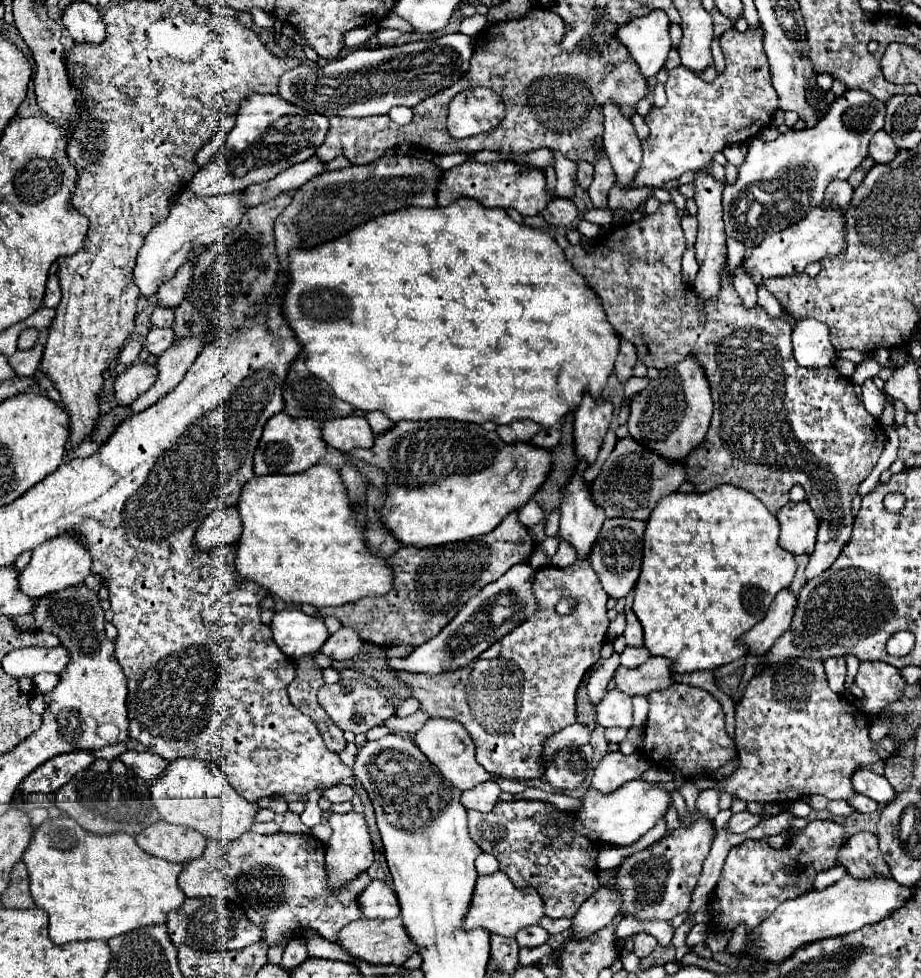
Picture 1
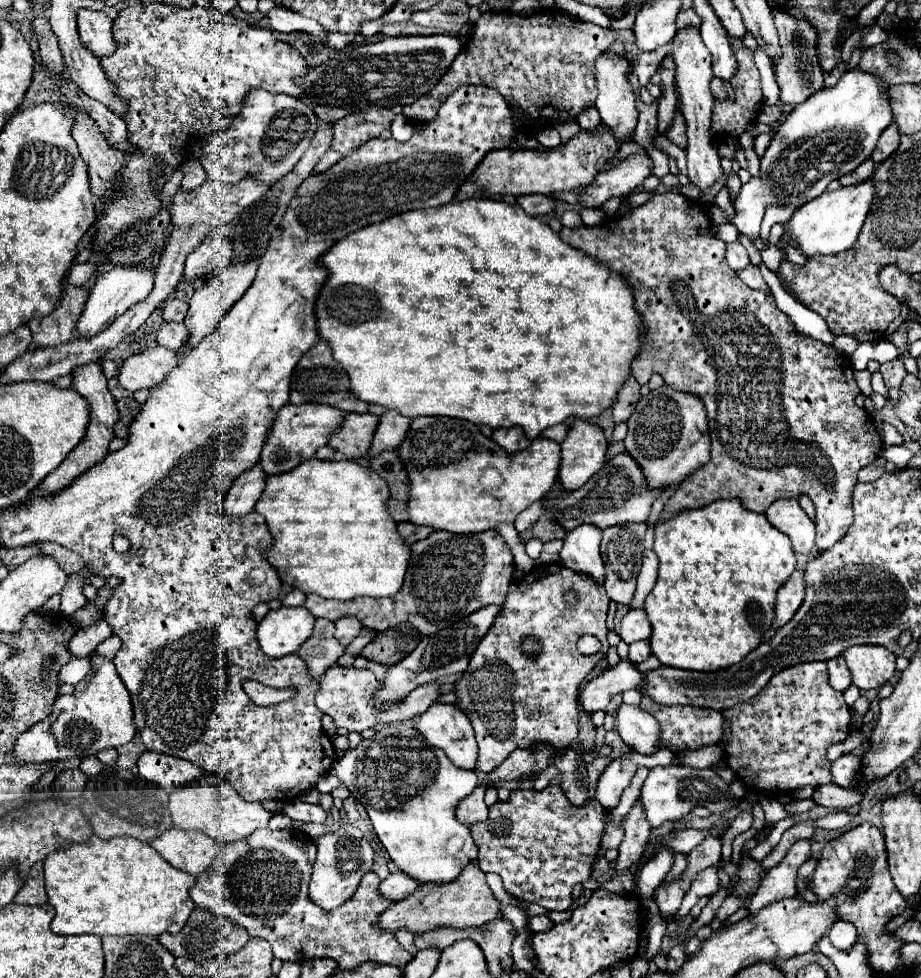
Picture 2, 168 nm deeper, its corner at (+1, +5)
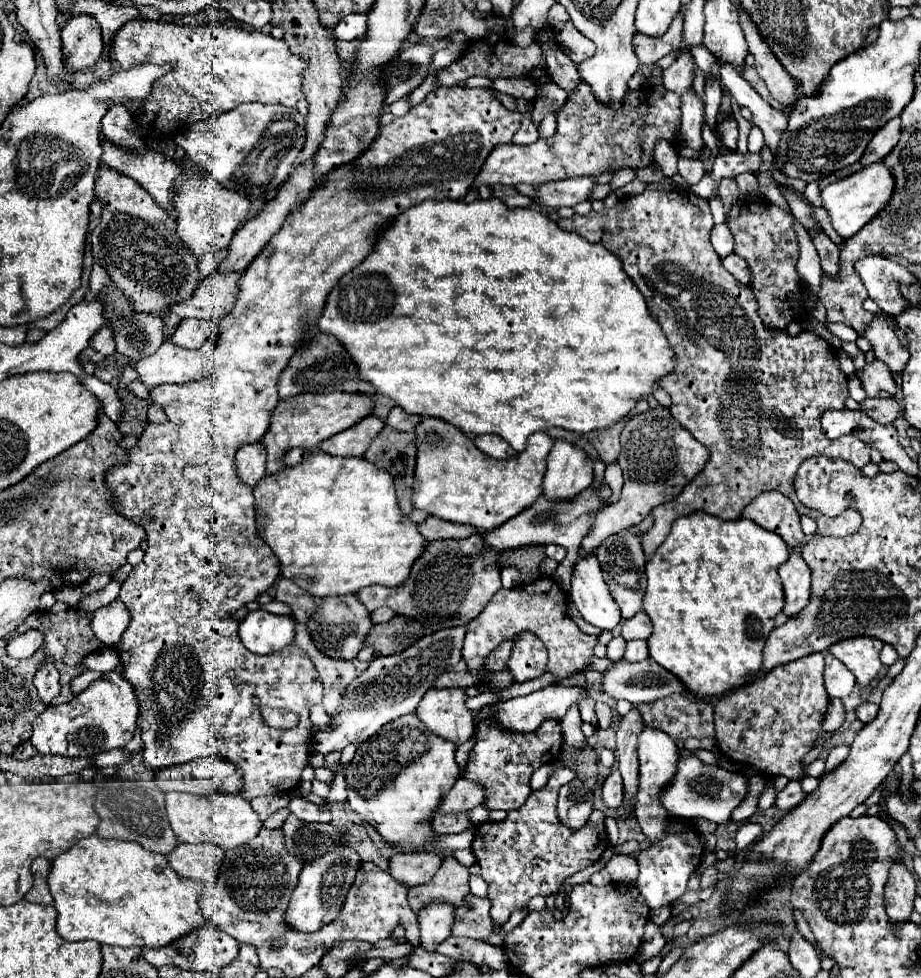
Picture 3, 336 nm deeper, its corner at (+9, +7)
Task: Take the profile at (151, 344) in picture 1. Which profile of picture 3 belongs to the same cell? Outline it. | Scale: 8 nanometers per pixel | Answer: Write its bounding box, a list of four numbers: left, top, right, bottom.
[172,319,218,349]

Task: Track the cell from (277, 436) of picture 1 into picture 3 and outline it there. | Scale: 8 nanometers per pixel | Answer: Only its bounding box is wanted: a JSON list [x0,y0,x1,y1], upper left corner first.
[264,393,374,475]

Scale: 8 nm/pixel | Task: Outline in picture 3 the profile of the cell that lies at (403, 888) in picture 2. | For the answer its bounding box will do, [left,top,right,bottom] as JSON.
[388,853,442,887]

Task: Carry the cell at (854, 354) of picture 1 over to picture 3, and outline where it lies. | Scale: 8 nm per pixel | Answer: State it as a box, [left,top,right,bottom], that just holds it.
[860,361,898,397]

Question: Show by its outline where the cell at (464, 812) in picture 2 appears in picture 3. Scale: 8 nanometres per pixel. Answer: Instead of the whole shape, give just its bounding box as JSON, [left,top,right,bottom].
[432,811,476,833]

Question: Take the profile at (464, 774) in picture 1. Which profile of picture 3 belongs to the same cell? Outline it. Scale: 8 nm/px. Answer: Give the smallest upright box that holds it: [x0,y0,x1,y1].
[416,689,474,747]

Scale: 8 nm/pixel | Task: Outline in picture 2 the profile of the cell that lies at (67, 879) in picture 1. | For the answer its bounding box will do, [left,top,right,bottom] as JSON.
[44,835,196,935]

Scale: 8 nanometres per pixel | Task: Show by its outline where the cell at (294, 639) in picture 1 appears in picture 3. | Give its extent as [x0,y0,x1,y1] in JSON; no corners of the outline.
[238,611,296,655]

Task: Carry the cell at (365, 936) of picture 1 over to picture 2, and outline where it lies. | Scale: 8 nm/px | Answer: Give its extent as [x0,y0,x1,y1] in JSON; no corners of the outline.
[380,865,500,935]

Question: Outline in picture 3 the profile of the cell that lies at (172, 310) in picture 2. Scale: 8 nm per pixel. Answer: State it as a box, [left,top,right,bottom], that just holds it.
[168,273,240,321]

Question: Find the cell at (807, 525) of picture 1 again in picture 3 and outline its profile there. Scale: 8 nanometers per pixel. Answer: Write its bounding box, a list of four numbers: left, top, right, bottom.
[744,491,804,549]

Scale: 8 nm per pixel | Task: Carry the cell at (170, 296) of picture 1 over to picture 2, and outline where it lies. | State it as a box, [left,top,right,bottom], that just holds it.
[184,233,232,283]

